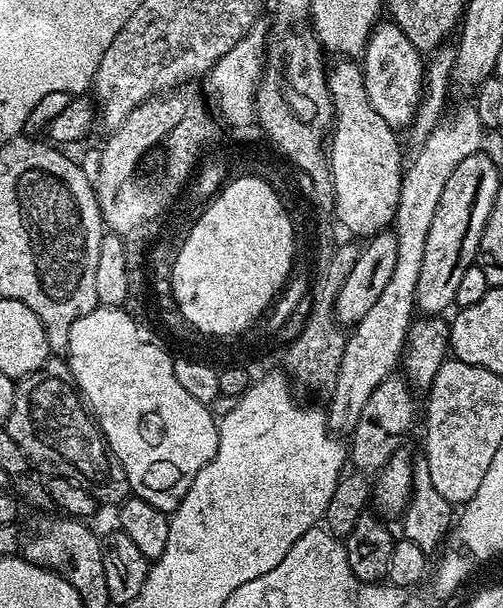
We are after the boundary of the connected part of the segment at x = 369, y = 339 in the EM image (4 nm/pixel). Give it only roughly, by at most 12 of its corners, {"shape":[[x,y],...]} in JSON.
{"shape":[[464,106],[404,171],[398,257],[382,296],[351,327],[328,429],[350,432],[393,377],[414,321],[426,236],[450,172],[481,153]]}

